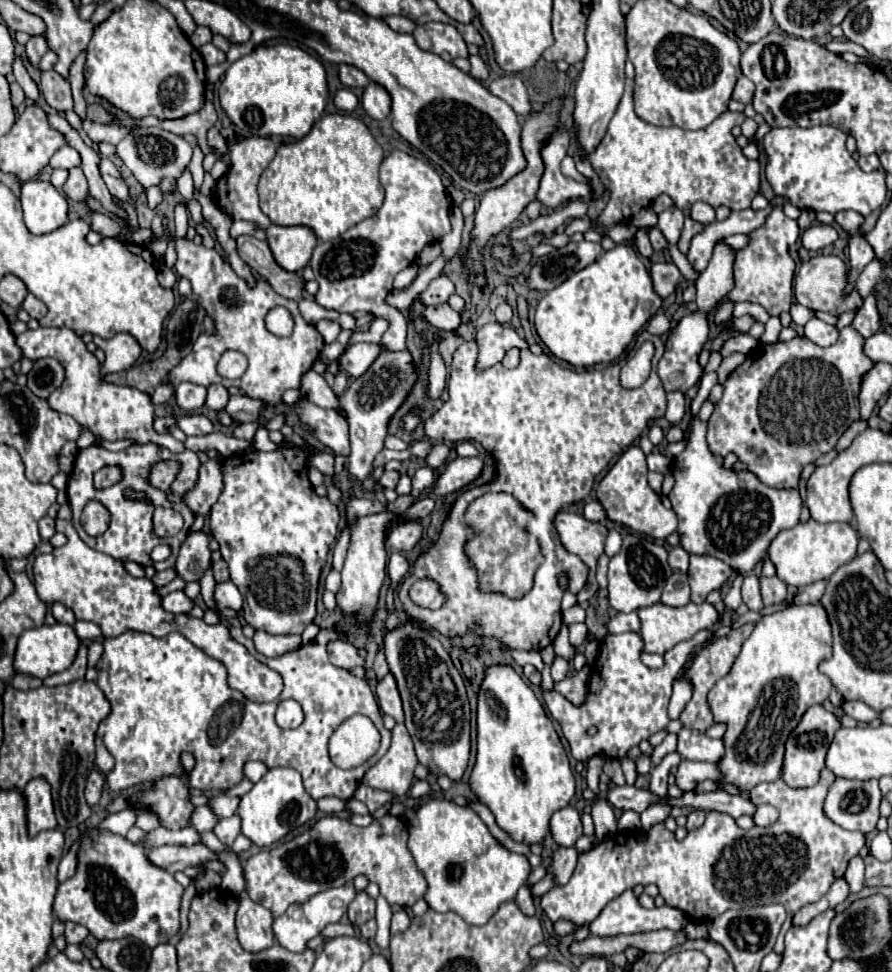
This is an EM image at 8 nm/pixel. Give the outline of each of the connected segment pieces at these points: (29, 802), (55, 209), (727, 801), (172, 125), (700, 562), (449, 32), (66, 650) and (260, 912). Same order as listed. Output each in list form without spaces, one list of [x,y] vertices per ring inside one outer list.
[[[38,777],[32,779],[24,791],[26,801],[26,819],[28,819],[28,835],[38,835],[46,829],[56,829],[56,817],[54,817],[54,805],[50,797],[50,785],[46,779]]]
[[[32,179],[24,183],[20,201],[24,209],[24,223],[34,235],[50,233],[68,221],[66,197],[50,181]]]
[[[692,791],[684,793],[680,799],[668,799],[670,805],[692,805],[698,809],[710,809],[710,811],[722,811],[728,813],[732,817],[740,817],[740,815],[754,815],[756,805],[750,801],[748,795],[732,795],[726,791],[718,791],[718,793],[704,793],[704,795],[696,795]]]
[[[206,101],[204,109],[194,113],[194,115],[186,115],[182,119],[176,119],[176,121],[160,121],[160,119],[154,119],[154,117],[144,117],[136,122],[139,127],[152,127],[160,125],[162,129],[170,131],[170,133],[192,133],[196,135],[196,139],[200,141],[200,149],[204,155],[212,153],[214,149],[208,145],[206,141],[206,133],[214,127],[216,123],[216,109],[210,101]]]
[[[690,555],[688,583],[692,589],[692,603],[704,603],[706,595],[720,589],[732,575],[732,567],[712,555]]]
[[[430,21],[430,23],[424,23],[424,25],[416,25],[412,35],[414,35],[416,45],[420,49],[436,53],[444,61],[454,61],[456,57],[468,55],[466,41],[462,39],[462,35],[452,25]]]
[[[56,623],[56,625],[42,625],[36,629],[28,629],[20,635],[20,641],[18,641],[18,649],[16,649],[16,657],[14,657],[16,673],[30,673],[40,679],[44,679],[52,673],[60,673],[72,665],[72,661],[78,653],[78,647],[80,647],[80,639],[72,625]]]
[[[246,893],[238,895],[238,913],[236,913],[236,929],[238,941],[248,953],[260,953],[272,947],[274,933],[272,933],[272,911],[254,903]]]

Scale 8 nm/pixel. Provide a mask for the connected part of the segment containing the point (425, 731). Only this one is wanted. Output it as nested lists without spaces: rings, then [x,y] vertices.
[[[408,619],[400,627],[394,627],[384,635],[384,655],[390,673],[396,677],[398,683],[398,691],[406,713],[406,729],[414,741],[418,761],[424,767],[428,767],[434,775],[448,775],[452,781],[460,781],[470,757],[470,707],[464,681],[458,669],[454,667],[448,651],[430,631],[414,625],[414,621]]]

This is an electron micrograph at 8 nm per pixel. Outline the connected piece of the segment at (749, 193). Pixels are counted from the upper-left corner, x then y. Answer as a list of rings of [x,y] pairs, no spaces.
[[[626,79],[626,91],[620,99],[616,115],[608,125],[608,133],[594,153],[588,155],[592,169],[600,181],[608,187],[610,199],[602,215],[596,219],[598,225],[618,225],[628,221],[640,207],[648,207],[658,195],[668,193],[678,209],[684,211],[684,231],[678,241],[678,249],[686,255],[690,239],[704,229],[702,223],[690,219],[690,207],[696,201],[710,203],[712,207],[726,205],[732,211],[748,209],[750,201],[760,191],[762,167],[758,161],[746,159],[742,149],[734,141],[732,127],[742,125],[746,119],[742,113],[724,111],[706,129],[686,131],[680,127],[656,127],[642,121],[634,113],[632,105],[634,81]]]

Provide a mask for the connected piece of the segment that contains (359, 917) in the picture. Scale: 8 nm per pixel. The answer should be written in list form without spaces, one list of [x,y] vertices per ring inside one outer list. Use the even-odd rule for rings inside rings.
[[[364,891],[356,895],[356,899],[350,903],[348,907],[348,917],[352,921],[352,925],[362,925],[368,919],[374,919],[374,911],[376,911],[376,903],[372,897],[368,897]]]

